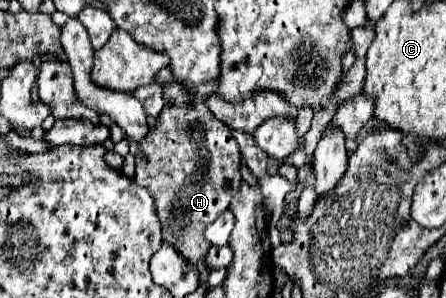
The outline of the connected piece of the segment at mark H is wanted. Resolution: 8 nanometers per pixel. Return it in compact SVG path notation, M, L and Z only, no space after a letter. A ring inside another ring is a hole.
M181 82L163 84L163 100L165 106L157 118L157 126L139 142L135 182L145 186L155 200L163 226L163 240L173 244L173 248L199 268L203 282L209 272L203 264L209 250L203 232L207 224L225 212L239 190L239 146L233 140L229 126L213 118L205 98L191 96Z

